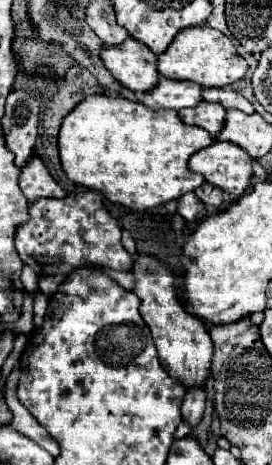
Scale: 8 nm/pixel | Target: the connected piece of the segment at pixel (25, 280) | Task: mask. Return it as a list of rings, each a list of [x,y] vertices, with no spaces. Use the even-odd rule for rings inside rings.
[[[22,266],[22,274],[20,274],[20,280],[22,280],[22,284],[24,284],[24,288],[30,292],[30,294],[34,294],[36,290],[38,290],[38,274],[30,268],[30,266]]]

